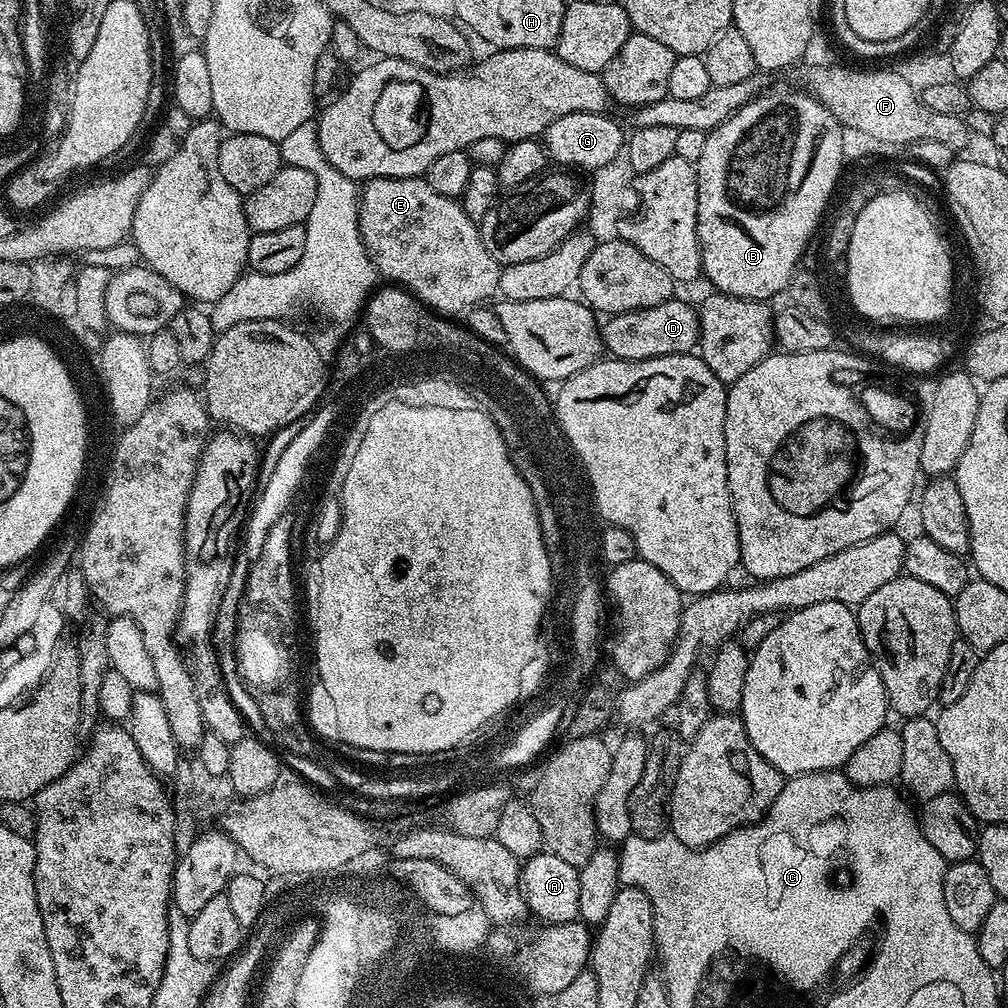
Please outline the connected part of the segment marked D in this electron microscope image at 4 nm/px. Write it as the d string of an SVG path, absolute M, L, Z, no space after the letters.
M673 298L646 310L623 312L613 316L602 328L602 342L615 359L649 360L651 357L687 355L699 343L700 319L697 309Z

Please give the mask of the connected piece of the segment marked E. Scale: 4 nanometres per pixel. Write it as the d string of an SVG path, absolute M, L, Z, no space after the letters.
M411 176L410 178L378 178L377 180L369 180L360 188L360 237L368 251L368 257L371 258L373 266L381 277L384 276L385 281L391 282L393 285L399 286L407 290L415 296L420 303L428 305L433 312L443 314L445 317L452 318L455 312L461 314L467 313L469 310L483 305L488 299L494 297L500 291L500 273L502 265L494 258L494 254L490 254L490 250L486 250L486 246L480 237L480 229L477 221L472 220L464 209L463 203L459 199L440 194L438 190L434 190L434 186L430 186L427 179Z

